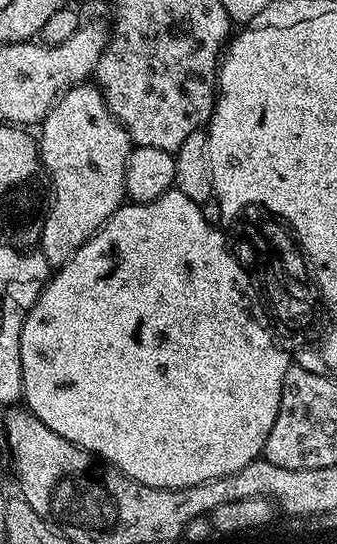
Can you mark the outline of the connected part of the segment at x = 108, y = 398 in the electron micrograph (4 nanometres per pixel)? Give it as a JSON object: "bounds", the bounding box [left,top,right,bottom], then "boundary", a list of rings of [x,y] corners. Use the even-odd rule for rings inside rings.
{"bounds":[21,189,291,490],"boundary":[[[172,189],[163,196],[159,196],[150,202],[133,202],[132,204],[122,204],[111,217],[107,220],[107,224],[97,235],[91,240],[87,240],[87,244],[83,244],[83,248],[79,248],[79,252],[75,252],[75,256],[71,256],[71,260],[67,260],[61,266],[56,267],[55,273],[50,277],[48,284],[43,288],[43,292],[39,296],[37,303],[31,308],[31,312],[27,316],[27,320],[23,324],[23,336],[21,337],[21,367],[23,368],[23,402],[36,418],[43,420],[43,424],[47,424],[47,428],[51,428],[51,432],[55,432],[59,436],[63,436],[68,442],[73,442],[77,446],[82,446],[88,450],[90,454],[104,460],[112,469],[120,470],[121,473],[134,478],[139,484],[147,484],[151,488],[167,488],[174,490],[175,488],[191,488],[195,484],[203,484],[207,480],[215,480],[219,476],[227,476],[227,472],[236,472],[237,469],[243,468],[243,464],[251,464],[251,460],[262,457],[265,445],[267,444],[267,436],[271,436],[271,424],[275,424],[275,416],[279,416],[279,400],[281,399],[281,389],[283,388],[283,376],[287,372],[287,368],[291,365],[291,350],[280,342],[278,335],[274,333],[268,325],[265,326],[256,318],[254,307],[249,305],[249,298],[243,296],[243,272],[245,268],[240,266],[235,260],[235,256],[231,256],[229,251],[230,243],[225,242],[225,238],[221,235],[222,231],[218,227],[207,224],[207,220],[203,220],[203,212],[198,203],[187,200],[187,196],[183,196],[183,192]]]}

